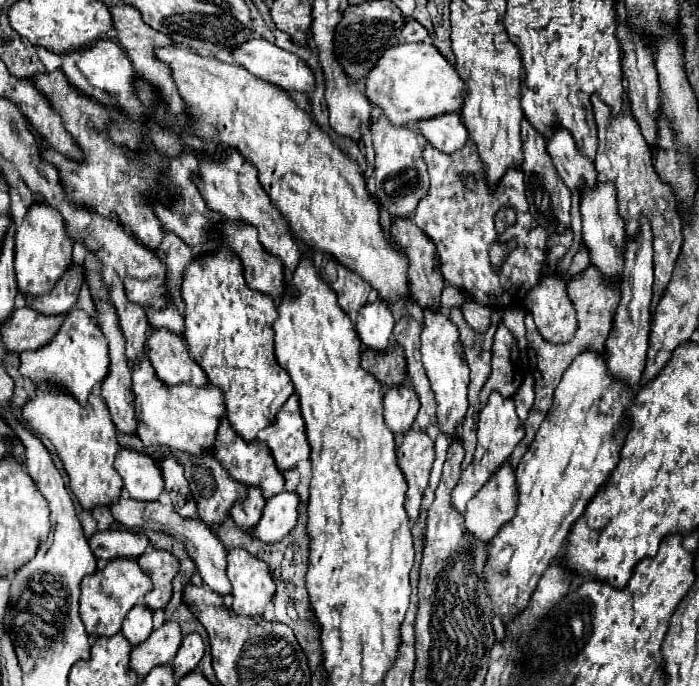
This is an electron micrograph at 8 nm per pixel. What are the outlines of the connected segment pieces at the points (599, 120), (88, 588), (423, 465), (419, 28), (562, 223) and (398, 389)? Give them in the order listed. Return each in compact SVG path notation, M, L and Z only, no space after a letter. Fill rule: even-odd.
M594 94L592 96L592 106L594 106L594 120L598 126L598 154L596 154L596 172L598 172L598 182L614 182L616 186L616 200L618 200L618 214L624 220L624 230L630 240L634 240L640 232L640 218L646 216L652 226L652 246L654 246L654 298L650 304L650 312L654 312L664 288L670 282L674 264L680 254L682 246L682 222L678 216L676 208L676 198L672 194L672 188L658 180L658 174L654 172L652 166L652 152L648 144L644 142L638 122L634 120L632 112L628 110L626 114L610 116L610 108ZM672 222L674 232L676 232L676 242L668 246L664 240L664 224Z
M110 560L106 568L86 576L82 580L82 596L80 596L80 618L86 626L88 634L94 636L114 636L120 632L122 620L130 608L142 602L144 594L150 592L150 578L140 570L136 560Z
M410 428L404 434L398 446L398 464L406 476L408 492L406 492L406 512L412 522L418 520L422 492L428 486L430 468L434 462L434 440L428 438L426 432L420 428Z
M408 20L402 28L402 38L404 38L404 42L422 42L428 38L428 30L422 24L418 24L416 20Z
M522 120L522 142L524 142L524 184L526 184L526 198L530 206L532 218L548 232L548 236L566 232L570 224L570 190L562 184L548 152L546 152L546 140L526 122Z
M410 382L384 388L384 420L394 434L400 436L412 426L418 408L420 400Z

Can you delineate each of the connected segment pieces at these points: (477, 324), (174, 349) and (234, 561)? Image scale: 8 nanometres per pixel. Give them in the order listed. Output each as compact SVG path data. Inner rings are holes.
M466 300L462 304L462 314L464 314L464 320L470 324L470 328L474 328L476 332L486 332L488 326L490 326L490 310L472 302L472 300Z
M156 328L146 342L146 350L156 376L164 384L188 382L196 386L208 386L204 370L188 356L182 336L166 332L166 328Z
M242 548L228 552L226 576L232 584L232 610L242 616L260 620L266 604L276 592L276 584L270 576L266 562L250 556Z

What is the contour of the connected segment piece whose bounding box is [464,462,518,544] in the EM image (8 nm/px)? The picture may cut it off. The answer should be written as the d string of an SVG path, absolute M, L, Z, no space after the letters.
M506 462L494 472L490 482L474 496L474 500L470 500L464 514L466 532L488 544L498 530L514 518L516 496L516 474Z

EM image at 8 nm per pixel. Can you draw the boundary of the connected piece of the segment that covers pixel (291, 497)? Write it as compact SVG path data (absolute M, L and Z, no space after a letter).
M282 492L270 498L252 536L270 544L282 540L298 520L298 504L300 500L296 492Z

